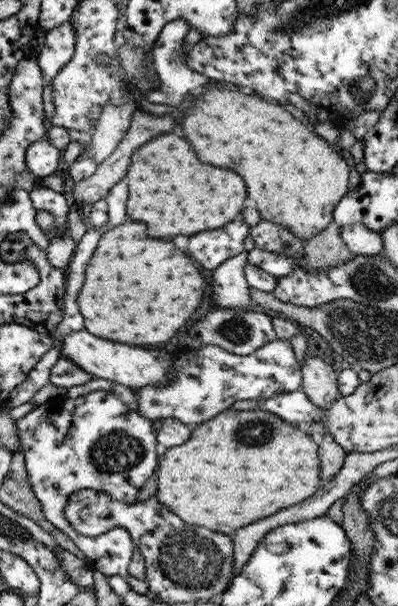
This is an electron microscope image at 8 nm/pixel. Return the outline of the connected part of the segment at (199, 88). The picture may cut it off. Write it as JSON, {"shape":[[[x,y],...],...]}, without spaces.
{"shape":[[[185,19],[169,21],[169,23],[166,23],[163,26],[163,29],[161,30],[161,33],[159,33],[159,37],[152,49],[152,53],[154,55],[154,66],[160,77],[160,87],[154,90],[153,93],[149,93],[147,97],[144,95],[141,99],[149,100],[151,103],[160,103],[161,105],[178,106],[183,101],[186,93],[193,91],[202,93],[208,87],[206,82],[207,78],[203,78],[203,74],[193,71],[193,69],[185,63],[185,54],[183,54],[185,46],[183,45],[185,45],[184,39],[189,30],[189,22],[185,21]]]}

